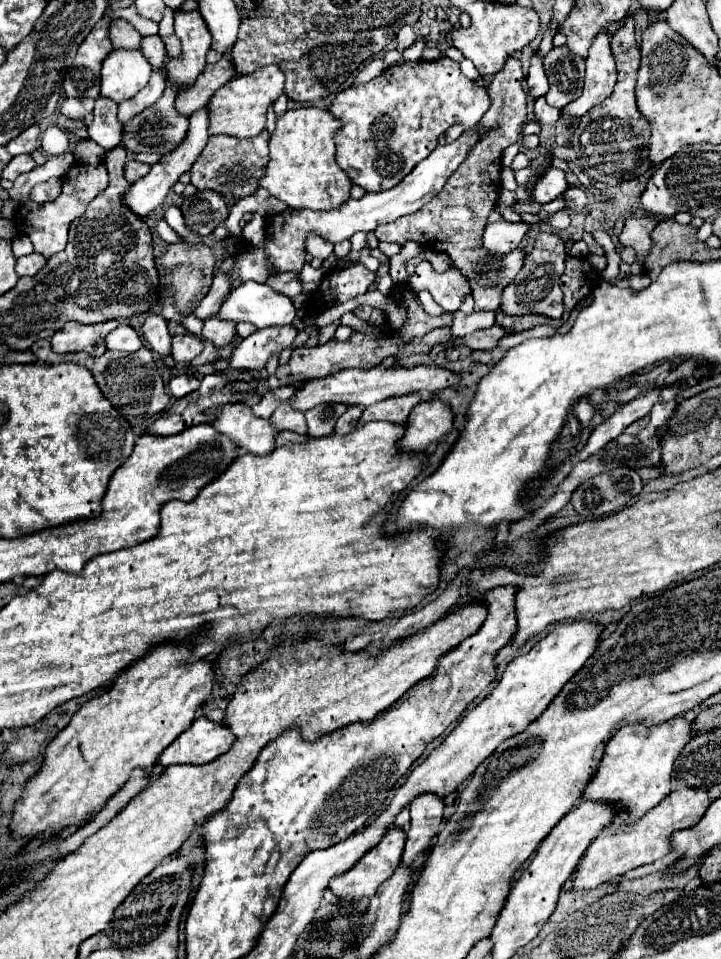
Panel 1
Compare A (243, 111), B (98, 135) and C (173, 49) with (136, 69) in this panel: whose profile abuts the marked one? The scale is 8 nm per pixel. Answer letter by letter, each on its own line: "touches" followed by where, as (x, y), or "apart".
A: apart
B: touches (108, 98)
C: apart

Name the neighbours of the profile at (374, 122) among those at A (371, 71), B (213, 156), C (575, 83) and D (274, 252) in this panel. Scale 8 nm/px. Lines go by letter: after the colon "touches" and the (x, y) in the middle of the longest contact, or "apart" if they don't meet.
A: touches (372, 78)
B: apart
C: apart
D: touches (406, 176)

